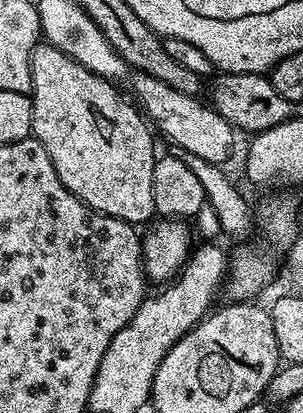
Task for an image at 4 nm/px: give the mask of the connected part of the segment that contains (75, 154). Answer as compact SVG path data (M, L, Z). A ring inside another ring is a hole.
M48 42L37 43L32 50L30 94L34 121L31 138L39 141L42 149L46 149L46 157L50 157L54 173L58 173L62 185L66 185L66 189L70 189L70 193L74 193L74 197L78 197L87 207L133 225L147 224L156 215L152 179L158 150L152 140L154 131L149 120L138 110L137 104L127 103L123 93L116 87L119 86L115 82L98 77Z

